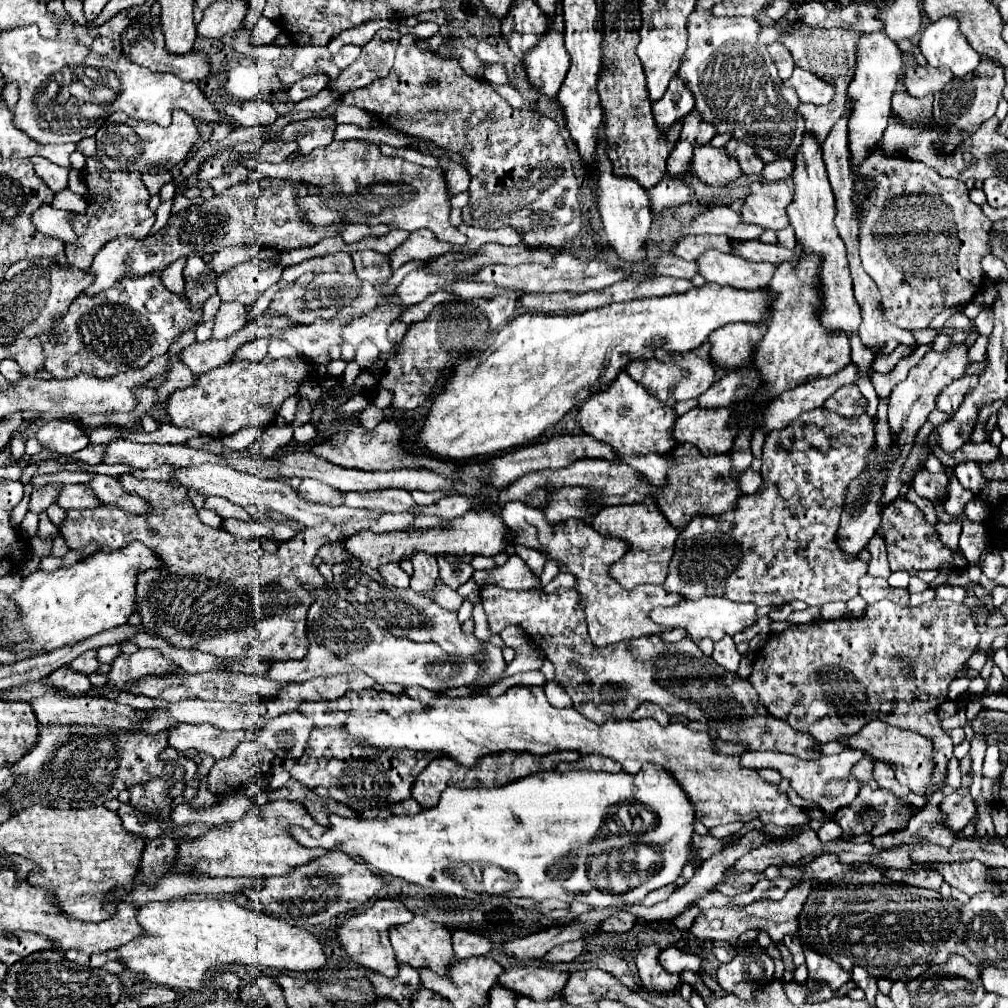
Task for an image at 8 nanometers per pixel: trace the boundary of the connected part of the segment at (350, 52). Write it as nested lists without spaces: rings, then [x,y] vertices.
[[[345,46],[337,56],[333,56],[333,64],[335,64],[337,68],[345,70],[349,64],[353,64],[353,62],[359,58],[361,50],[363,50],[361,46]]]

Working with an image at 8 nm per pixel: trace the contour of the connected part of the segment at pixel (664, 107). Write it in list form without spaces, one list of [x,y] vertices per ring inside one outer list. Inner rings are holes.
[[[675,76],[669,82],[669,88],[663,94],[663,98],[659,98],[653,104],[653,116],[655,116],[659,130],[665,132],[665,130],[669,130],[669,126],[673,122],[681,120],[693,108],[695,108],[695,98],[693,98],[691,90],[685,86],[685,82],[679,76]]]

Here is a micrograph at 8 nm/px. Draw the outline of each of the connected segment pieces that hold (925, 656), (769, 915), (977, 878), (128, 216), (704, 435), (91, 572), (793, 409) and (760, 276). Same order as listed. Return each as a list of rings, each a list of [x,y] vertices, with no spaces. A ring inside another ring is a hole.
[[[881,600],[877,604],[871,604],[867,608],[867,616],[863,618],[839,618],[831,622],[821,620],[815,624],[793,625],[783,634],[773,636],[773,640],[775,642],[771,644],[767,642],[767,646],[755,660],[753,672],[749,676],[749,682],[759,694],[759,704],[771,716],[787,720],[799,732],[811,734],[819,744],[825,744],[839,736],[851,736],[871,720],[883,720],[891,726],[919,732],[935,742],[935,782],[945,782],[947,764],[953,756],[953,742],[949,734],[939,726],[935,708],[947,698],[947,688],[951,680],[957,678],[959,670],[967,664],[967,660],[979,644],[979,632],[973,624],[971,610],[967,606],[945,600],[931,600],[921,606],[899,606],[891,600]],[[901,654],[905,654],[909,662],[917,662],[917,672],[913,666],[905,666],[893,660],[893,656]],[[861,680],[871,680],[869,692],[865,686],[867,682]],[[855,702],[861,706],[861,718],[857,718],[857,722],[851,724],[847,720],[855,712]]]
[[[805,880],[799,886],[795,886],[793,890],[789,890],[783,900],[757,900],[757,902],[753,902],[749,906],[725,906],[725,908],[703,910],[689,932],[693,936],[697,936],[697,938],[725,940],[725,942],[737,946],[737,940],[739,940],[739,936],[743,932],[747,932],[747,930],[763,930],[763,932],[769,934],[769,938],[775,944],[779,944],[787,934],[797,934],[797,930],[799,930],[797,918],[799,918],[799,914],[803,910],[803,904],[805,904],[805,900],[807,900],[807,896],[811,894],[813,888],[815,888],[815,884],[811,880]]]
[[[963,860],[963,862],[951,862],[951,864],[911,864],[913,872],[919,870],[935,870],[943,876],[943,880],[951,886],[957,888],[969,896],[977,892],[1001,892],[1001,886],[983,886],[983,878],[987,878],[987,866],[975,860]]]
[[[89,138],[85,140],[85,146],[79,142],[77,150],[87,154],[85,168],[81,170],[81,178],[85,180],[89,188],[87,196],[87,210],[85,214],[71,214],[71,226],[77,234],[75,244],[67,244],[67,262],[75,268],[87,270],[95,258],[95,254],[111,240],[117,236],[137,236],[145,238],[155,224],[155,214],[149,210],[149,198],[151,194],[147,192],[141,174],[139,172],[109,172],[109,178],[103,178],[99,174],[97,166],[97,152],[95,152],[95,140]]]
[[[693,408],[691,412],[683,414],[677,419],[677,426],[673,430],[675,438],[679,440],[679,444],[690,443],[699,448],[699,452],[703,456],[715,456],[715,454],[725,454],[731,450],[739,428],[735,424],[731,424],[731,408]]]
[[[131,542],[121,550],[99,550],[69,568],[57,568],[53,572],[39,570],[23,578],[23,586],[11,594],[11,600],[17,602],[21,622],[31,640],[13,646],[13,650],[57,650],[119,624],[127,624],[129,616],[137,610],[137,576],[157,566],[163,566],[163,562],[155,552],[141,542]]]
[[[847,364],[843,370],[833,374],[831,378],[815,378],[807,384],[797,386],[795,390],[789,390],[781,396],[777,396],[767,410],[763,412],[763,428],[767,432],[785,428],[791,420],[799,418],[803,412],[821,408],[823,402],[841,386],[857,384],[859,368],[857,364]]]
[[[707,250],[695,262],[699,266],[699,274],[707,282],[743,290],[765,288],[767,280],[771,280],[771,274],[775,270],[775,266],[771,264],[747,262],[741,256],[725,254],[719,250]]]

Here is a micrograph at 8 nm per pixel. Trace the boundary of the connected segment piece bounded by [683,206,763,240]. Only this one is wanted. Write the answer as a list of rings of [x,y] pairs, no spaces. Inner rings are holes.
[[[715,206],[691,220],[683,234],[723,234],[733,240],[755,240],[763,230],[759,226],[747,226],[739,222],[739,214],[729,206]]]

